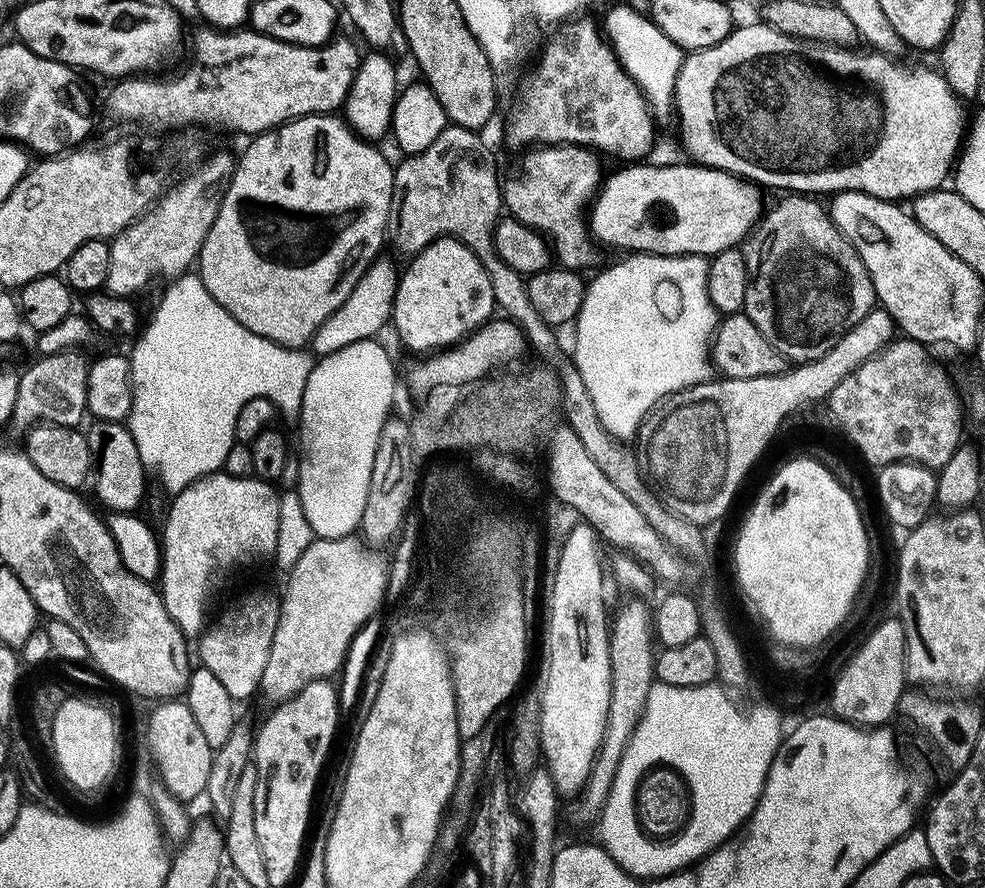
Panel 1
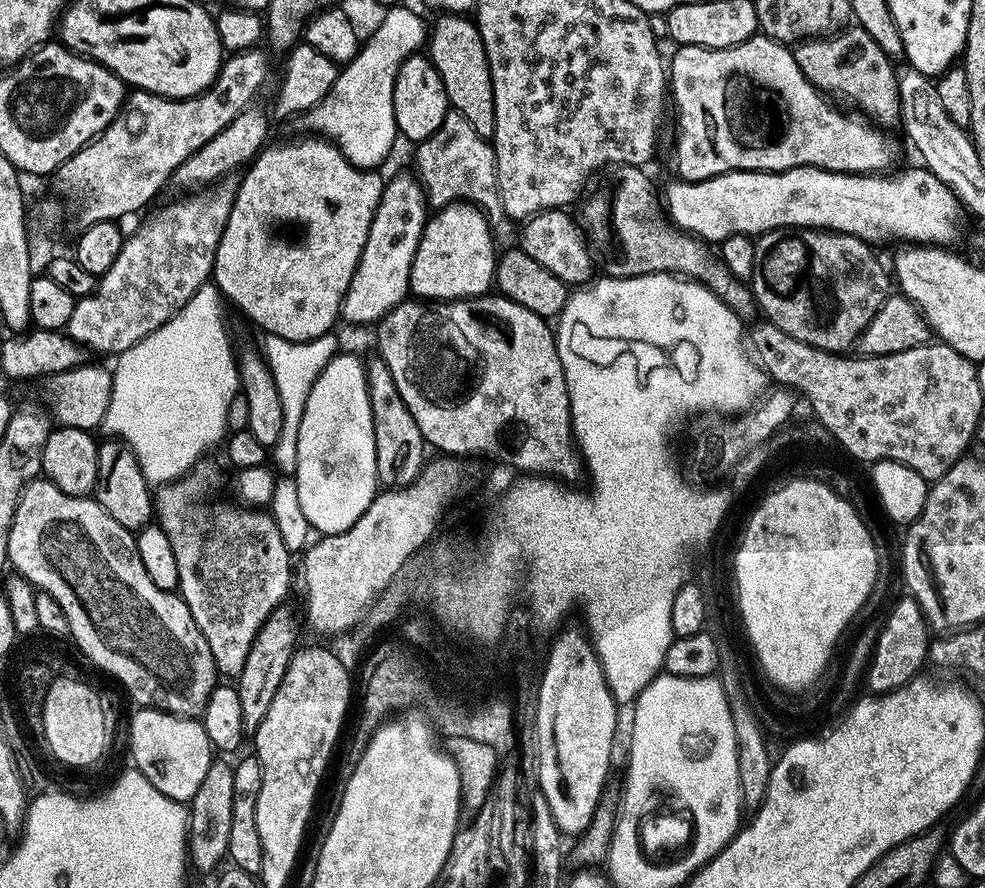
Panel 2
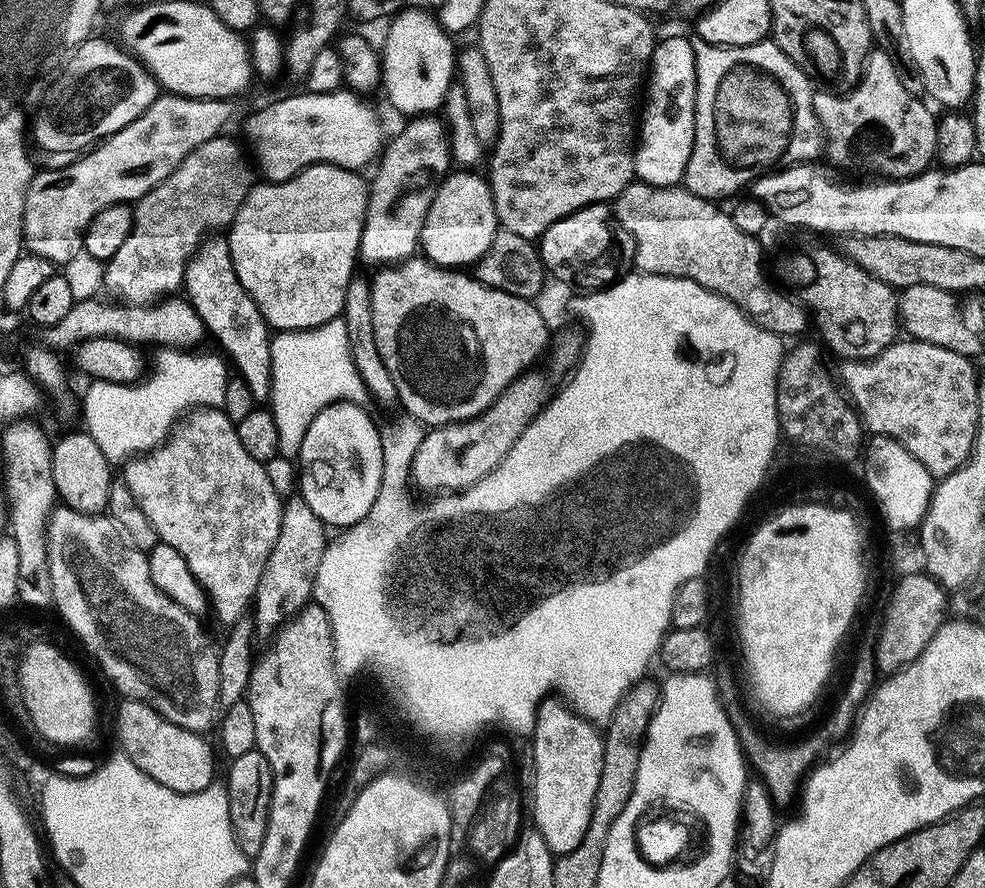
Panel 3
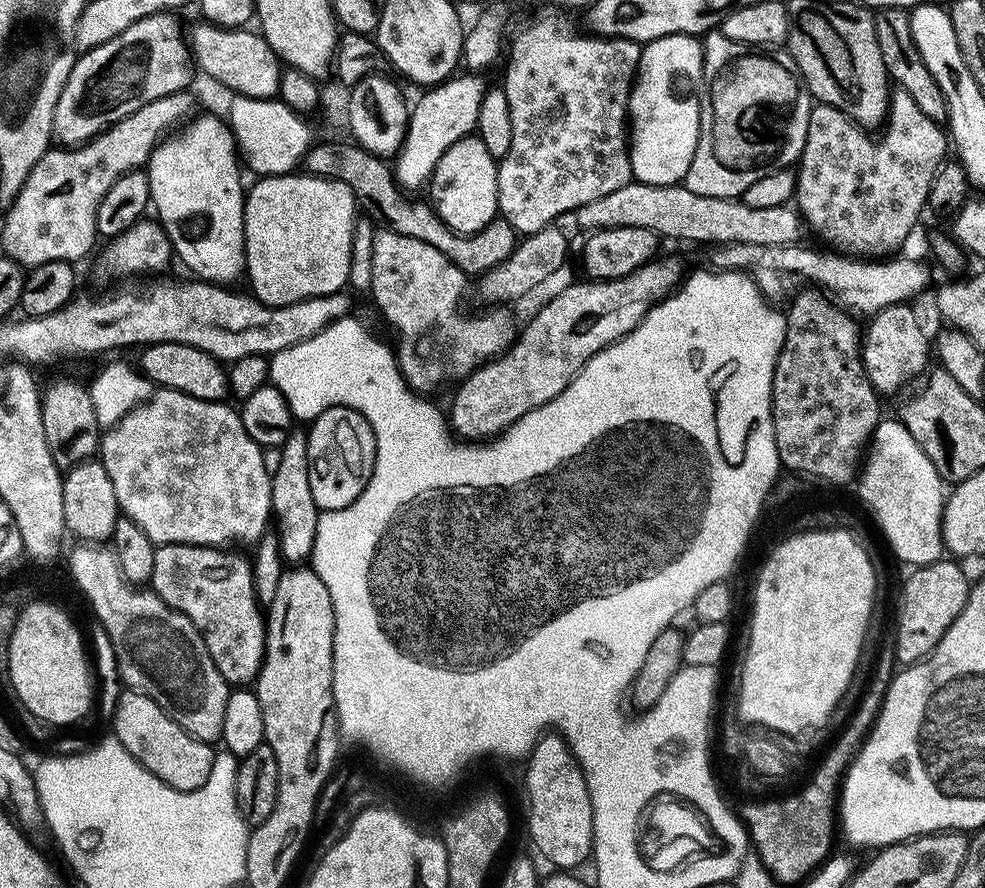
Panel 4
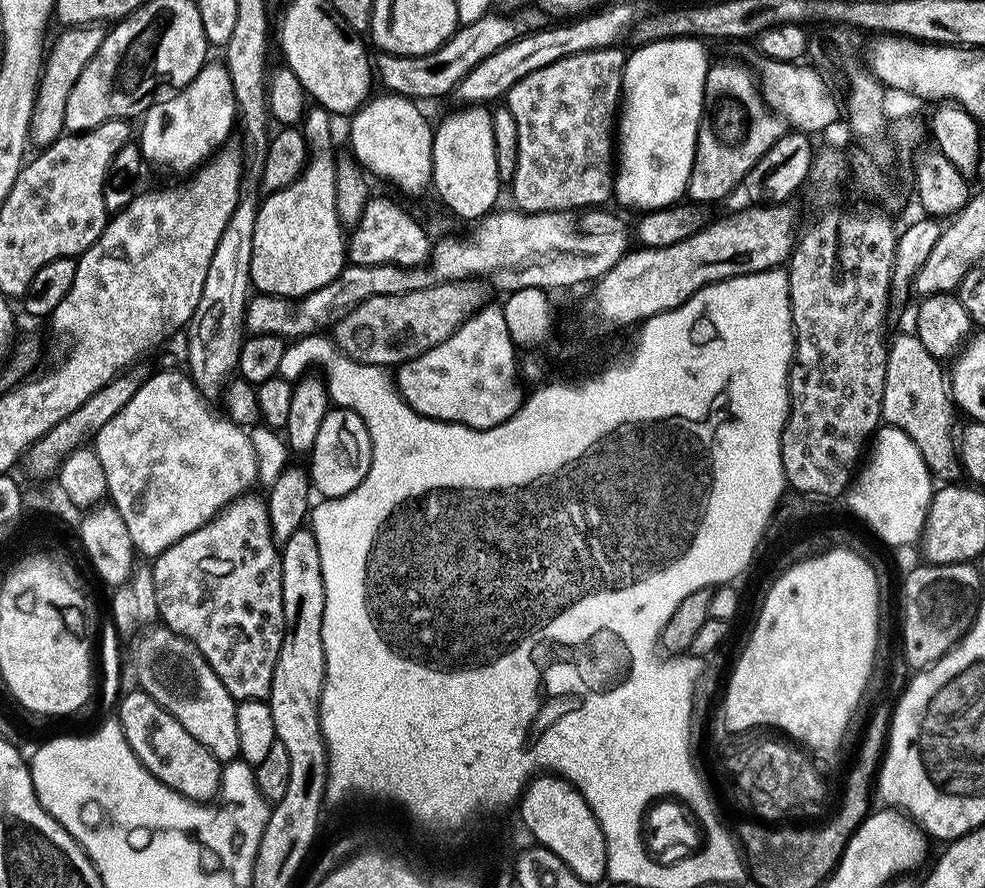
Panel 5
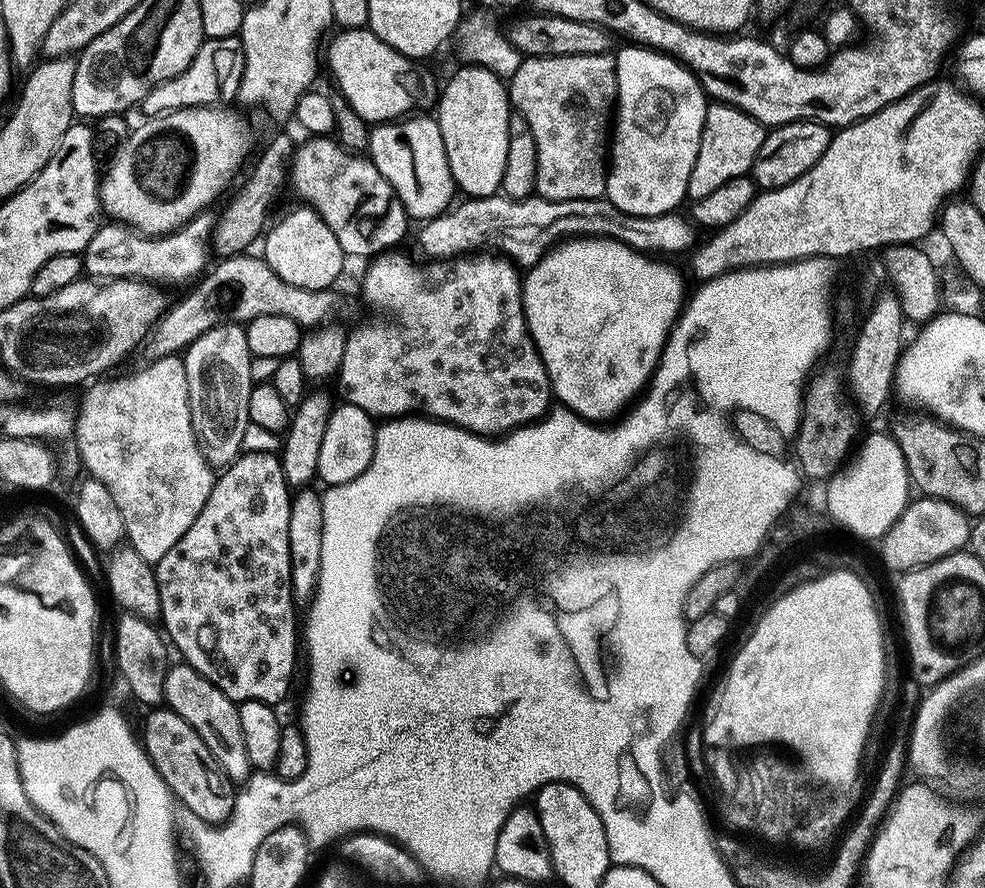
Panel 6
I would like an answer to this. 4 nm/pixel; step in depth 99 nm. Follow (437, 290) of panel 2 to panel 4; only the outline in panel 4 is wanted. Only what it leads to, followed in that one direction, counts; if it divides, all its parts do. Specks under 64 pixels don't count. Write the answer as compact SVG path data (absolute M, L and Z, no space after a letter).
M473 134L466 137L450 148L442 158L442 162L436 167L436 173L430 181L430 193L432 192L431 203L441 222L445 223L454 233L463 236L474 236L484 232L491 223L498 218L500 210L500 199L498 198L498 178L500 170L498 162L486 150L486 142L480 140L479 135Z

